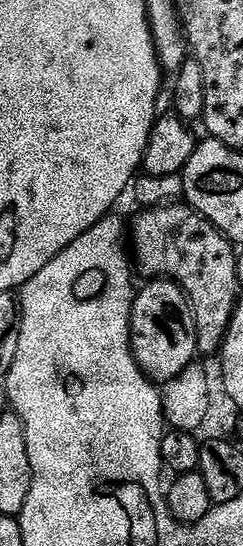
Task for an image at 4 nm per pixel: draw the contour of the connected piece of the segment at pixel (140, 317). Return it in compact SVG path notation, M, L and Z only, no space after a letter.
M166 278L152 279L144 288L142 285L138 289L135 305L131 307L131 349L139 369L156 385L164 386L193 364L198 347L195 321L191 319L191 307L181 286Z

